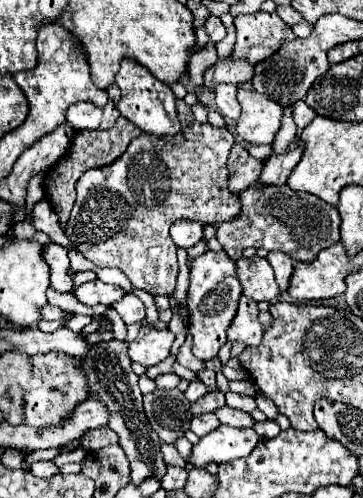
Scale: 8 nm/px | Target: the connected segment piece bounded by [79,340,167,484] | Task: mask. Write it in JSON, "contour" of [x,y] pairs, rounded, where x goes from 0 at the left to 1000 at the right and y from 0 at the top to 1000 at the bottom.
{"contour":[[[300,683],[284,691],[256,695],[245,707],[234,707],[223,719],[223,739],[234,747],[240,779],[245,779],[245,799],[273,803],[289,811],[300,827],[295,855],[328,876],[328,896],[344,904],[355,928],[361,928],[361,968],[394,968],[405,956],[449,960],[455,932],[449,916],[438,904],[438,876],[427,863],[416,863],[405,835],[394,827],[394,795],[377,775],[383,755],[361,743],[361,723],[350,711],[350,687],[328,683]]]}

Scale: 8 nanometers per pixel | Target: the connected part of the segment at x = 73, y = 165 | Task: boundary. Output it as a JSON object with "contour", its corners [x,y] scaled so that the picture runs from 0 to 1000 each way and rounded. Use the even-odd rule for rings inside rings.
{"contour":[[[333,233],[311,257],[300,261],[223,261],[201,285],[196,285],[196,297],[185,301],[179,313],[163,317],[163,325],[152,325],[152,333],[135,337],[135,345],[124,349],[124,386],[129,386],[129,402],[140,406],[152,430],[163,434],[168,442],[168,458],[179,454],[179,442],[190,438],[190,426],[201,418],[201,406],[207,406],[207,369],[218,361],[218,353],[245,341],[245,337],[267,337],[267,333],[284,333],[284,329],[306,329],[306,321],[317,321],[322,313],[339,309],[339,301],[350,301],[350,289],[388,273],[394,265],[383,265],[383,257],[350,241],[344,233]]]}

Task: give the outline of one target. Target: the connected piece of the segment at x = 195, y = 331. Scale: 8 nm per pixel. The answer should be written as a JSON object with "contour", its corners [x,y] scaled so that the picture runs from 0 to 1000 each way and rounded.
{"contour":[[[570,506],[532,522],[526,570],[515,582],[521,614],[521,663],[532,671],[532,711],[570,727],[598,715],[603,699],[625,687],[625,659],[653,627],[653,606],[664,598],[664,570],[647,554],[647,526],[631,534],[631,514],[620,506]]]}

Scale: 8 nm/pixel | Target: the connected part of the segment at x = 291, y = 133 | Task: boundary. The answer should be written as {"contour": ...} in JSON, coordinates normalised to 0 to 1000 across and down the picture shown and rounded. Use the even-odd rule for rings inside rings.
{"contour":[[[791,217],[785,229],[780,229],[780,241],[774,241],[774,261],[769,261],[763,273],[758,273],[752,309],[780,305],[813,273],[818,273],[818,253],[813,253],[813,245],[802,241],[802,217]]]}

